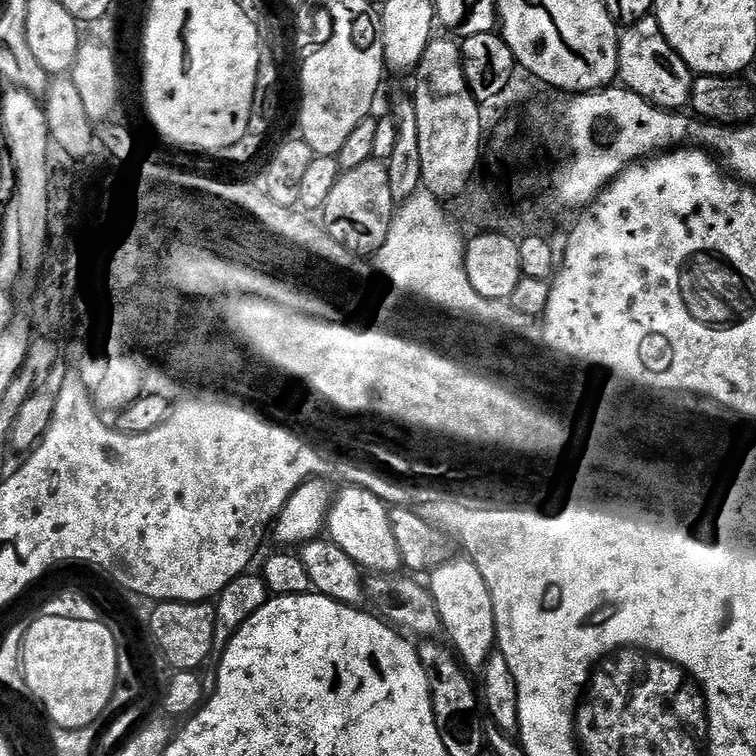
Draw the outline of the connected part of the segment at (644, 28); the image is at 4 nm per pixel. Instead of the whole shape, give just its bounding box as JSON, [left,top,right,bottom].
[618,15,694,110]

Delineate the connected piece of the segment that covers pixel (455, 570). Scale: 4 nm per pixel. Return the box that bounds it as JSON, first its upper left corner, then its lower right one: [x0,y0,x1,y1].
[430,558,497,669]

